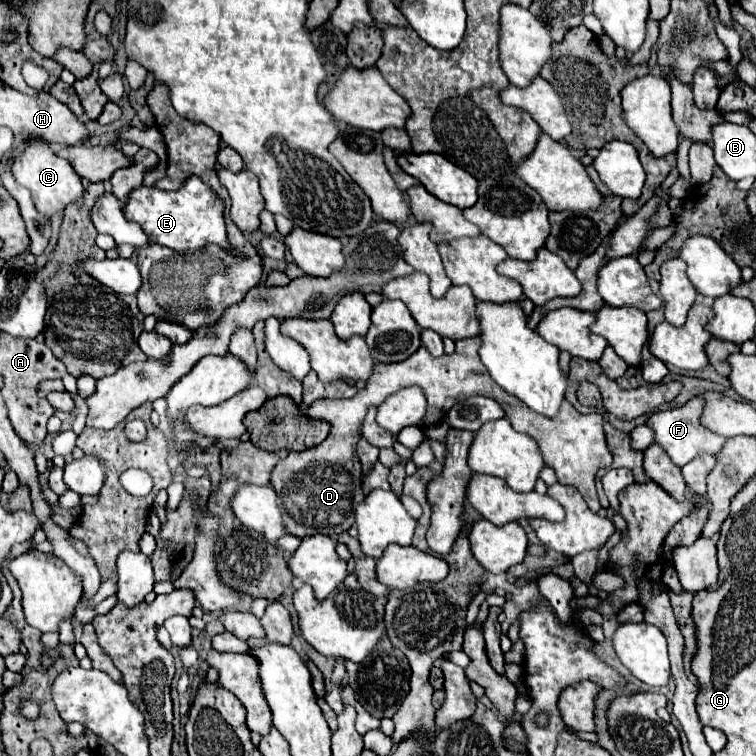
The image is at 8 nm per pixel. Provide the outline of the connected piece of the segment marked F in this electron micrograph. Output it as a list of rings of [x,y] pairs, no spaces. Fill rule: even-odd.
[[[699,394],[699,396],[693,396],[687,404],[683,406],[677,406],[677,408],[671,408],[671,410],[661,410],[661,412],[655,412],[647,424],[653,428],[655,432],[655,442],[659,446],[663,446],[663,450],[669,454],[669,458],[673,460],[675,466],[685,466],[687,462],[691,462],[695,456],[699,454],[711,454],[711,456],[717,456],[721,446],[725,444],[725,438],[721,438],[719,434],[713,434],[711,430],[707,430],[705,426],[701,426],[701,412],[703,412],[703,406],[705,406],[705,398]]]

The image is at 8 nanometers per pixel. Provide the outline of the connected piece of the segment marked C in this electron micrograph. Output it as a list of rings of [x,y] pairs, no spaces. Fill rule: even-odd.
[[[33,142],[31,146],[27,146],[27,150],[13,164],[13,176],[21,186],[31,190],[33,204],[35,204],[37,212],[41,212],[43,216],[53,216],[53,214],[65,210],[69,204],[77,202],[85,192],[81,186],[81,178],[75,174],[75,170],[69,166],[69,162],[55,156],[49,150],[49,146],[43,142]]]

